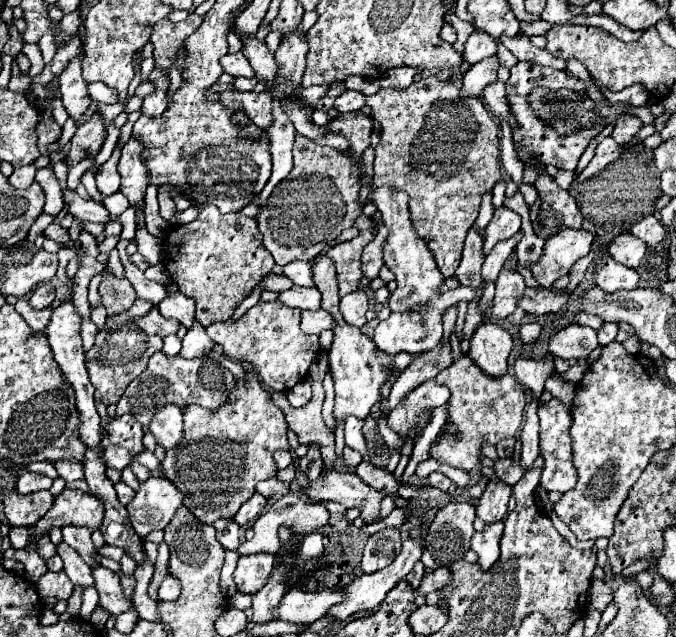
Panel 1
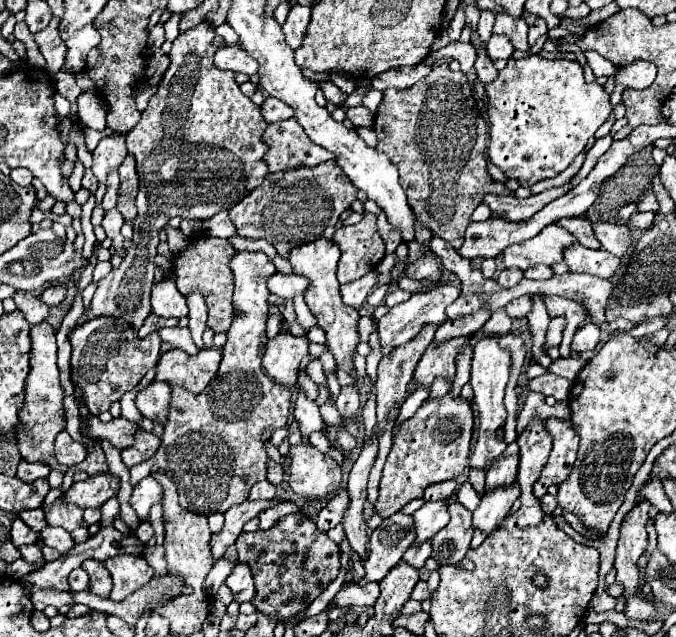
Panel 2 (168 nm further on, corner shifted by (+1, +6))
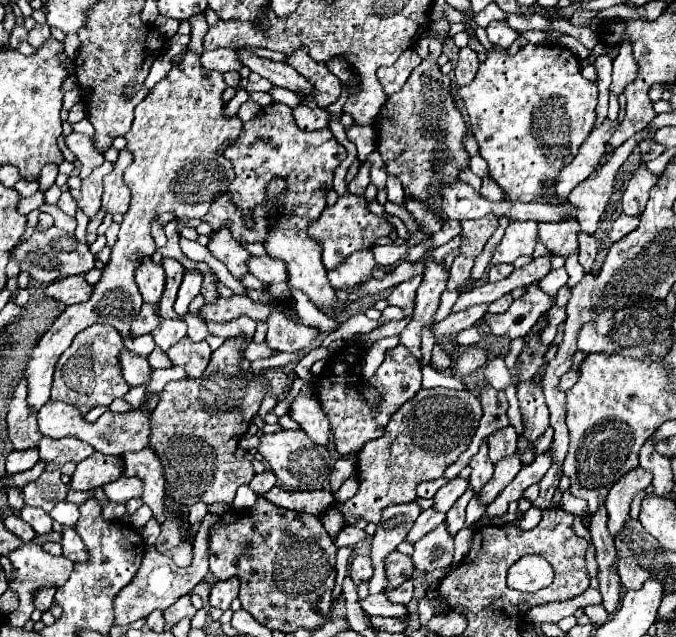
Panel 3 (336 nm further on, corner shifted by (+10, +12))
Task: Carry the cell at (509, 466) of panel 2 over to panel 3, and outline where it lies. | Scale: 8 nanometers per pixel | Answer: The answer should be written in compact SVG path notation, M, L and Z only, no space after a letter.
M512 426L508 428L500 428L496 432L492 432L488 436L488 452L490 452L490 460L496 462L504 456L510 456L516 452L516 430Z

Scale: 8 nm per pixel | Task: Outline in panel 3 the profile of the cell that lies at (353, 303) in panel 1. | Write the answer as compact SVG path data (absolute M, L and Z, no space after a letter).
M372 250L366 252L354 252L354 256L348 256L342 266L328 270L328 280L332 288L342 288L346 292L354 292L360 282L364 282L370 274L372 268L376 266Z

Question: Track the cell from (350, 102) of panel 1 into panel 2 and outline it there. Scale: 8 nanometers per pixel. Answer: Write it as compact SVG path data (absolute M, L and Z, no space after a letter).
M321 82L319 88L323 90L327 102L333 102L333 104L337 104L337 106L341 106L341 104L345 102L345 98L347 98L347 94L345 94L341 88L337 88L333 82Z

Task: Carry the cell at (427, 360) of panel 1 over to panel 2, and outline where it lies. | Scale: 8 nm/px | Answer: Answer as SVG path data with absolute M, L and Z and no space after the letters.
M481 310L477 314L469 314L469 316L457 318L457 320L447 320L445 324L441 324L437 328L435 338L433 338L433 344L443 344L443 342L449 342L453 338L475 334L489 320L489 316L491 314L487 314L485 310Z

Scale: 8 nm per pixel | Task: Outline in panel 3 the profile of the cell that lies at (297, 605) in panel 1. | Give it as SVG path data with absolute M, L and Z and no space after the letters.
M384 592L376 596L368 596L366 600L360 600L360 606L370 614L370 616L388 616L388 618L408 618L410 610L402 604L390 602Z

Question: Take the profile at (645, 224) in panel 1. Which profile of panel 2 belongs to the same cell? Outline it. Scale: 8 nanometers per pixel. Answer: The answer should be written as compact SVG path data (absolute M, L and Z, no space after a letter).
M635 212L635 214L631 216L629 224L631 224L633 228L637 228L637 230L647 230L647 228L651 228L653 218L655 218L653 212Z

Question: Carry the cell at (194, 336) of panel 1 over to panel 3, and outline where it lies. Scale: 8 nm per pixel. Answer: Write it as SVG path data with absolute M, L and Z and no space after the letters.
M186 272L184 274L184 280L182 280L182 286L178 290L178 298L176 298L176 304L174 304L174 310L176 314L182 318L186 312L188 312L188 304L192 302L192 298L200 292L200 286L202 286L202 274L200 272Z

